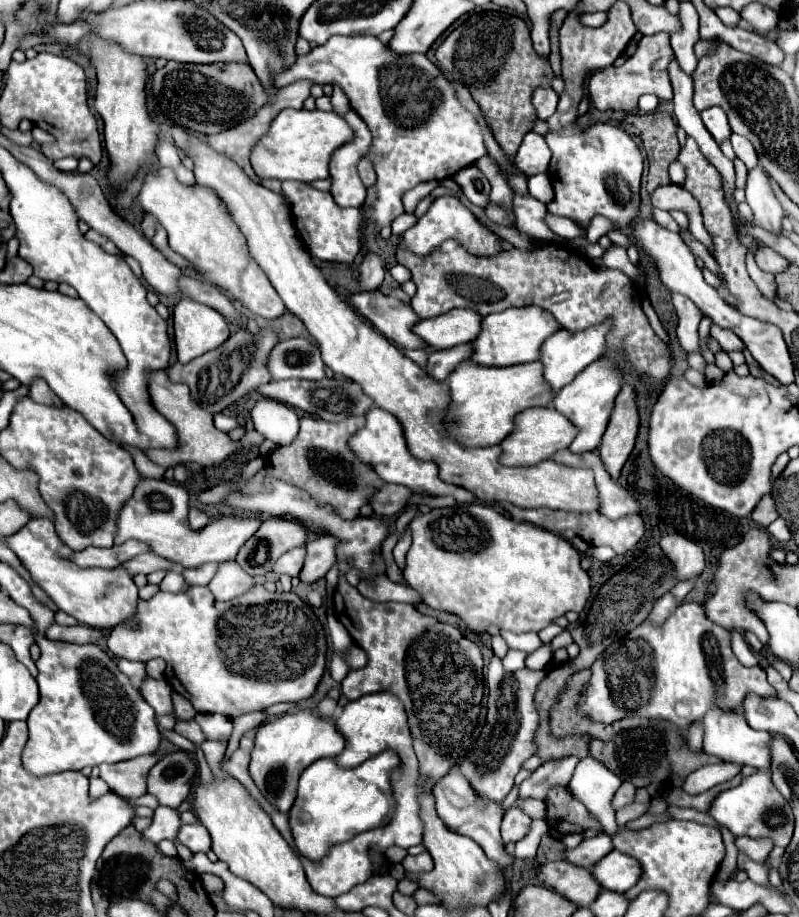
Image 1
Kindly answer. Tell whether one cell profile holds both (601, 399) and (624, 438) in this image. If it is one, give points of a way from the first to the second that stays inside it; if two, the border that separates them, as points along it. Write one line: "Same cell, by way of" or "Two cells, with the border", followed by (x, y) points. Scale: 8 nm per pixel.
Two cells, with the border (597, 451), (603, 434), (607, 429), (615, 398), (621, 391), (623, 384)

